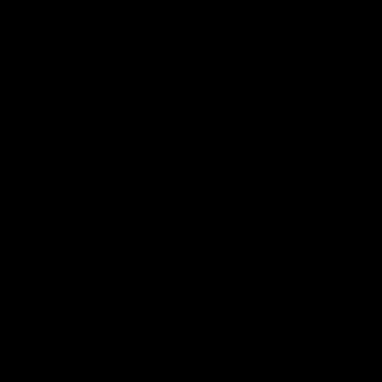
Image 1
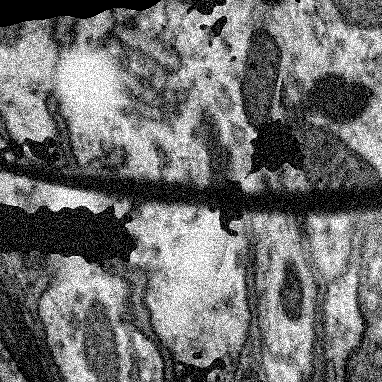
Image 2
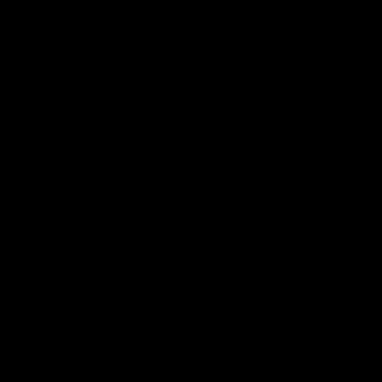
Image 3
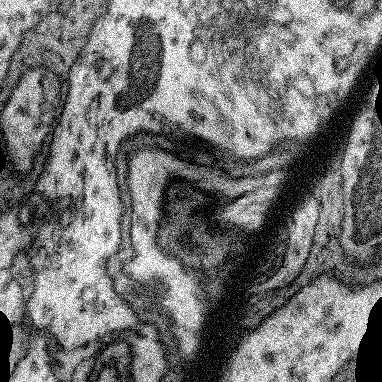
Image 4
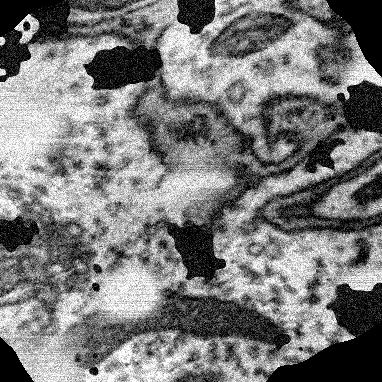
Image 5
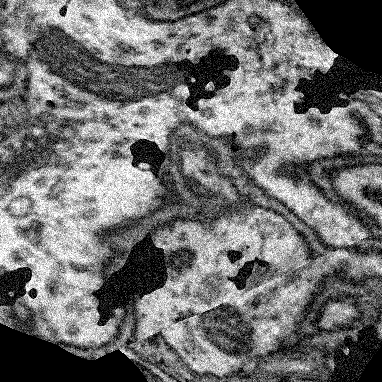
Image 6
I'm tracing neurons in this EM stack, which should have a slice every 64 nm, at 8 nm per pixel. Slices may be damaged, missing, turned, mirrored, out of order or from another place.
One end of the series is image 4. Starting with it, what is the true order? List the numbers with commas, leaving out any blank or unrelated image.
4, 6, 5, 2

